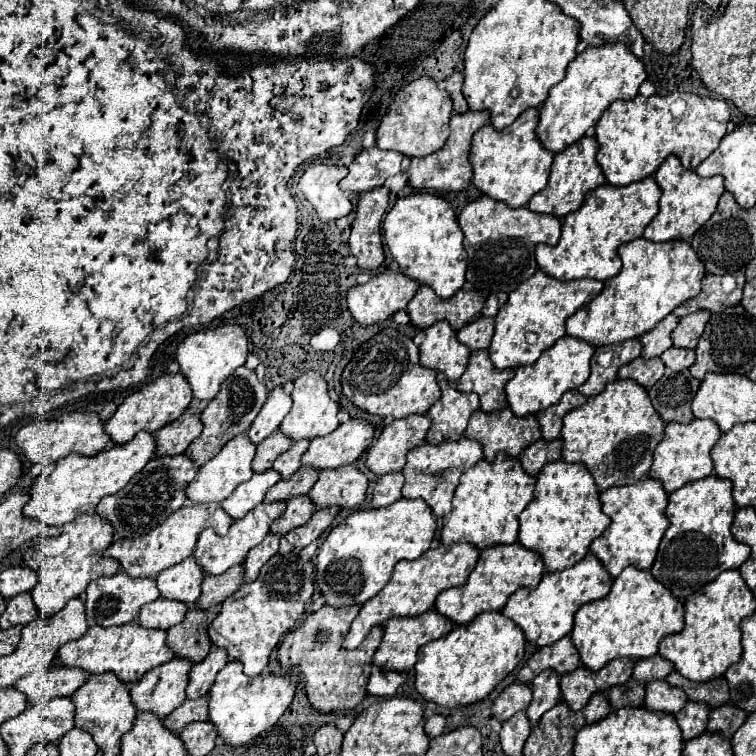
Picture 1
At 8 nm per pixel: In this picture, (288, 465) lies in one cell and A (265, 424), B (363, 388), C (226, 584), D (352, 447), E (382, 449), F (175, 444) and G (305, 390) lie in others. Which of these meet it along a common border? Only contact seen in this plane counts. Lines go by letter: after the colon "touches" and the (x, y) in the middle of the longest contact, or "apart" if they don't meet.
A: apart
B: apart
C: apart
D: touches (303, 452)
E: apart
F: apart
G: touches (301, 439)

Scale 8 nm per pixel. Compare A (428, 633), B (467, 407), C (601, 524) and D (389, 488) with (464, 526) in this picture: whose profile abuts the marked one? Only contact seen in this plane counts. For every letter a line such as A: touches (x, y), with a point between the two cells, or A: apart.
A: apart
B: apart
C: touches (525, 507)
D: apart

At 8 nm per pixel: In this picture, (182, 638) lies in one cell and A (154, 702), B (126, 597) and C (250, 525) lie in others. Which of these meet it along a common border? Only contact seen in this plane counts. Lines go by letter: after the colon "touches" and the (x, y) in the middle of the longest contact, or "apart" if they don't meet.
A: touches (185, 659)
B: apart
C: apart

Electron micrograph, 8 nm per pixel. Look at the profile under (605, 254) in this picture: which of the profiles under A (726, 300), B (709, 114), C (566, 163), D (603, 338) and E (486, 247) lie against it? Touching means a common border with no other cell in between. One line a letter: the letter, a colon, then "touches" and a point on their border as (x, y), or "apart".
A: apart
B: touches (628, 183)
C: touches (583, 200)
D: touches (621, 258)
E: touches (547, 243)

